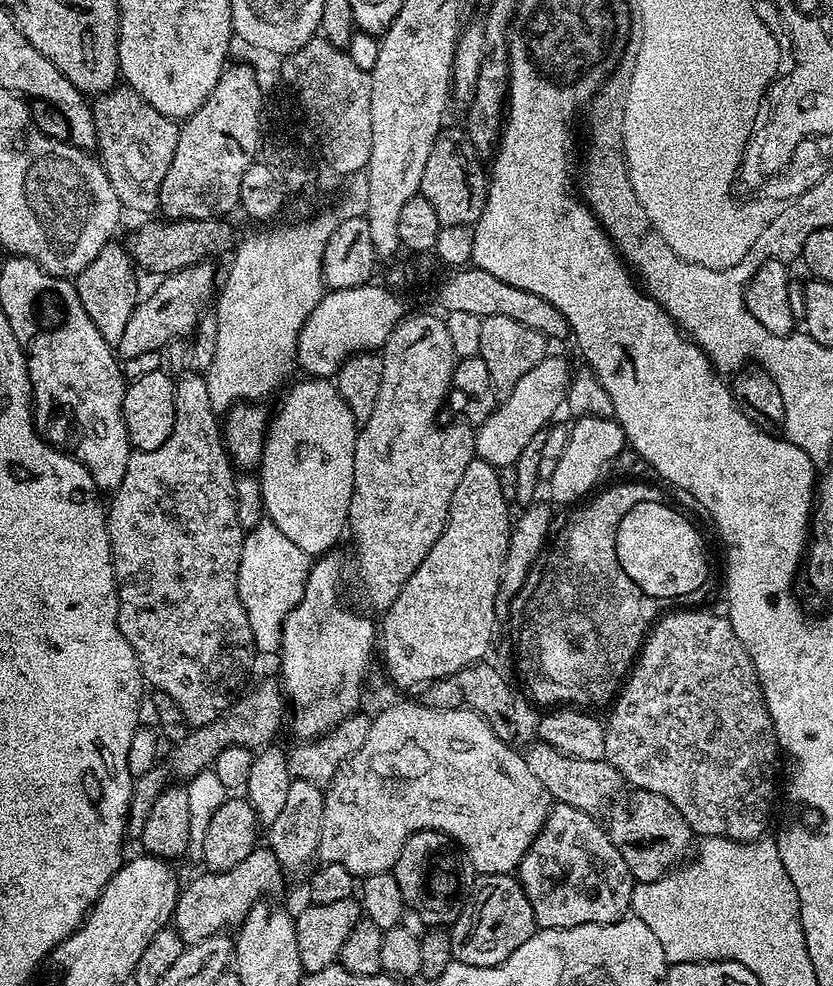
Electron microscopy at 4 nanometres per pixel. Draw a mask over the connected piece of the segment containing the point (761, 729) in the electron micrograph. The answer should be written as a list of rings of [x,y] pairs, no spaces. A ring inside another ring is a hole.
[[[676,610],[673,616],[665,615],[651,629],[650,635],[642,645],[642,651],[631,669],[630,675],[623,681],[614,703],[612,713],[606,716],[606,750],[605,757],[616,767],[625,781],[632,783],[633,789],[642,792],[662,794],[666,802],[670,802],[686,818],[697,837],[724,836],[728,840],[759,840],[765,835],[768,823],[772,820],[772,803],[776,800],[776,767],[780,764],[782,749],[776,741],[774,722],[770,718],[770,710],[764,701],[764,695],[758,682],[758,674],[754,670],[754,662],[750,662],[750,654],[738,642],[738,634],[734,634],[732,624],[723,615],[715,616],[704,610]]]

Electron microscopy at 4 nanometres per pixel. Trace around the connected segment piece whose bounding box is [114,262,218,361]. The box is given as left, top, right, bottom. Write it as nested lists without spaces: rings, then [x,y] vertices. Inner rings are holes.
[[[208,262],[188,264],[165,275],[161,279],[164,281],[148,297],[145,295],[137,303],[134,314],[130,314],[130,323],[122,334],[122,342],[114,345],[121,361],[134,358],[143,352],[160,352],[167,349],[173,340],[191,337],[196,330],[196,323],[205,315],[207,308],[204,307],[207,306],[208,299],[210,304],[218,288],[216,272],[210,265]]]

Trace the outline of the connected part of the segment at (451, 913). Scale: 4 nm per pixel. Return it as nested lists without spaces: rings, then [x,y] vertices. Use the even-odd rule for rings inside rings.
[[[434,830],[416,832],[406,841],[398,854],[394,871],[405,905],[418,914],[429,929],[443,929],[455,924],[468,905],[478,880],[478,873],[464,849],[445,832]]]

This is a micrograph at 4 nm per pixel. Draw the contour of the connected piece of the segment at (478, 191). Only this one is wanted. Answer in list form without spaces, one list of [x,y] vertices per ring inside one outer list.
[[[445,127],[436,135],[434,146],[430,146],[430,159],[426,170],[422,170],[419,195],[434,206],[441,226],[475,225],[488,201],[489,173],[480,165],[481,153],[477,152],[463,127]]]

